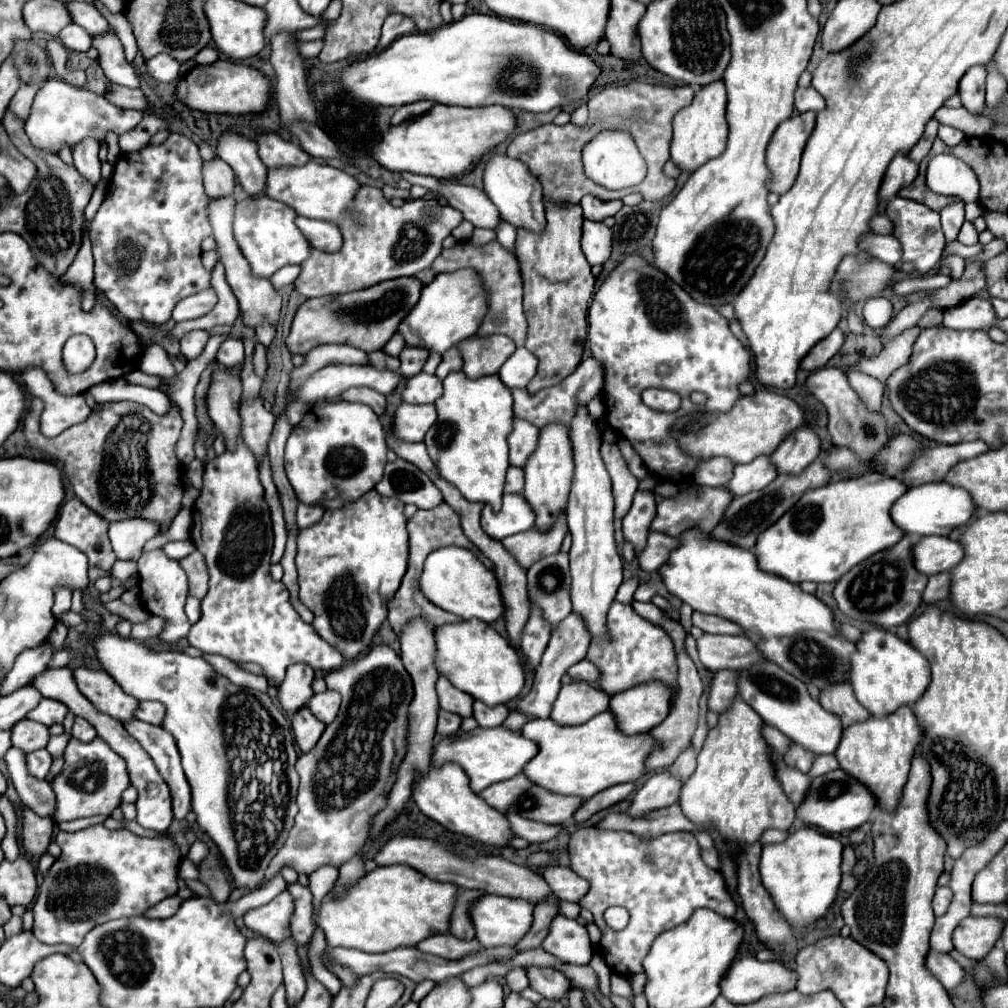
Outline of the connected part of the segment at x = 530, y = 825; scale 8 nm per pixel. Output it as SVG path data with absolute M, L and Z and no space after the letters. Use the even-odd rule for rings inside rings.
M507 813L507 819L511 823L511 829L517 837L527 839L529 843L547 843L559 835L563 825L547 825L547 823L537 823L529 821L523 817L517 817L515 813Z

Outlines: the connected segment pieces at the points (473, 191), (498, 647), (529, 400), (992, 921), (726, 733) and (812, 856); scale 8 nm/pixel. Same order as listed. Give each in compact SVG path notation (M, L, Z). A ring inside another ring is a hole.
M401 173L403 179L407 179L411 185L423 185L430 191L437 191L447 199L448 204L463 213L464 219L471 221L475 227L489 227L495 229L499 219L499 211L495 205L489 201L483 189L462 185L459 183L439 183L433 177L423 177L423 175L411 175L411 173Z
M469 619L463 623L443 625L435 633L437 669L459 689L485 705L507 705L525 687L525 669L517 649L503 639L491 625Z
M589 355L559 385L541 389L539 393L527 393L527 389L511 389L513 399L515 399L513 409L515 409L515 415L517 417L523 417L523 419L531 421L537 427L543 427L543 425L547 425L551 421L559 421L559 423L569 425L571 417L575 415L575 407L579 403L581 405L587 405L595 395L601 393L601 389L603 389L603 363L601 361L595 361L595 357Z
M967 917L953 931L953 945L971 959L983 959L1001 935L1003 921L997 917Z
M735 697L729 709L719 715L717 727L709 731L697 757L697 769L681 789L683 813L699 825L715 825L725 841L731 841L727 845L755 843L769 827L787 831L795 819L795 809L775 773L773 747L761 731L761 717L741 697Z
M803 827L791 833L783 843L763 845L759 865L761 881L789 923L803 927L827 913L841 883L841 851L843 843L839 839L815 827Z

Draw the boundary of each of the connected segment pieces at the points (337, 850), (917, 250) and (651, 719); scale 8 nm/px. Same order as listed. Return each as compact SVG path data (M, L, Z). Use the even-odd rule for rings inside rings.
M379 643L361 659L329 671L325 683L341 693L343 703L315 749L297 759L295 767L301 777L297 827L291 829L287 843L271 859L265 881L283 867L309 875L321 865L339 867L353 857L367 837L371 817L385 807L385 797L405 755L407 707L413 699L413 687L401 657L389 645Z
M895 197L893 201L889 201L885 213L895 225L895 233L893 235L903 245L903 261L905 263L913 263L917 275L933 273L935 265L941 259L943 247L945 247L945 237L943 237L941 223L939 223L939 213L931 211L923 203L917 203L917 201L911 201L911 199L903 199L903 197Z
M663 683L637 685L635 689L615 693L609 701L609 711L615 717L617 729L623 735L649 733L667 717L671 693Z

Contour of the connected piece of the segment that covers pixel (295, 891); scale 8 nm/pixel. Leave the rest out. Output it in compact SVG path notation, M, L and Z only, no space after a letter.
M299 883L287 885L287 891L295 897L295 913L291 917L291 933L293 939L299 945L309 945L311 941L311 915L313 915L313 907L311 907L311 891L309 887L303 887Z

